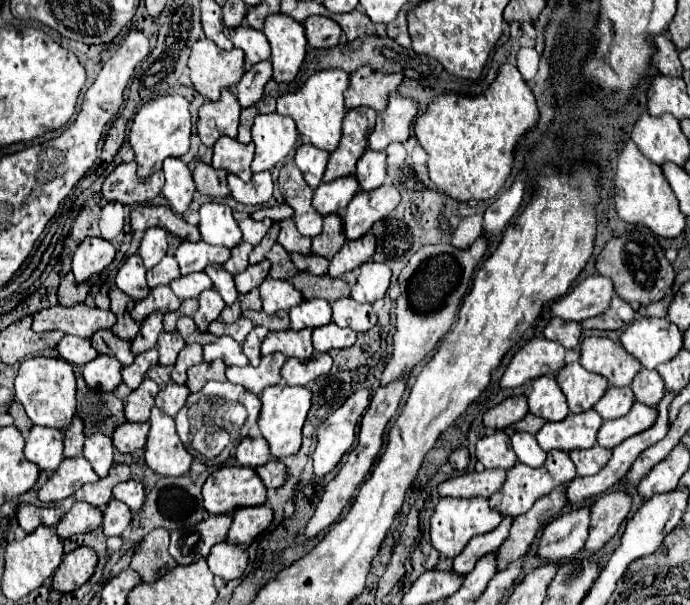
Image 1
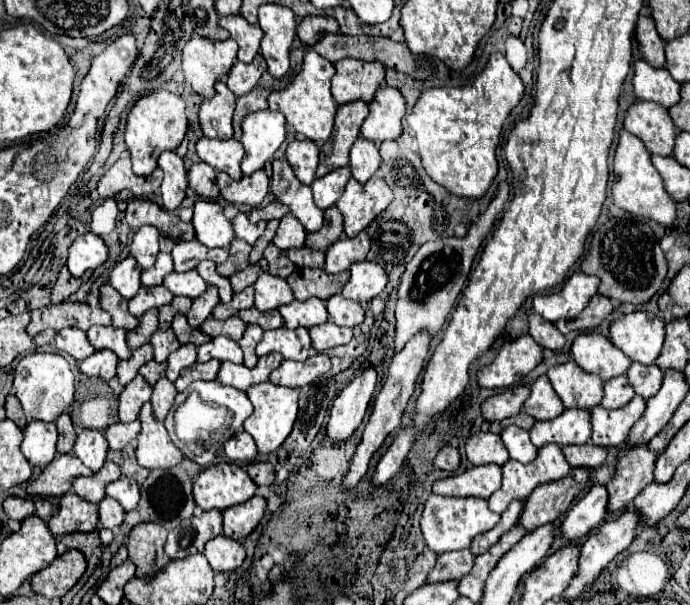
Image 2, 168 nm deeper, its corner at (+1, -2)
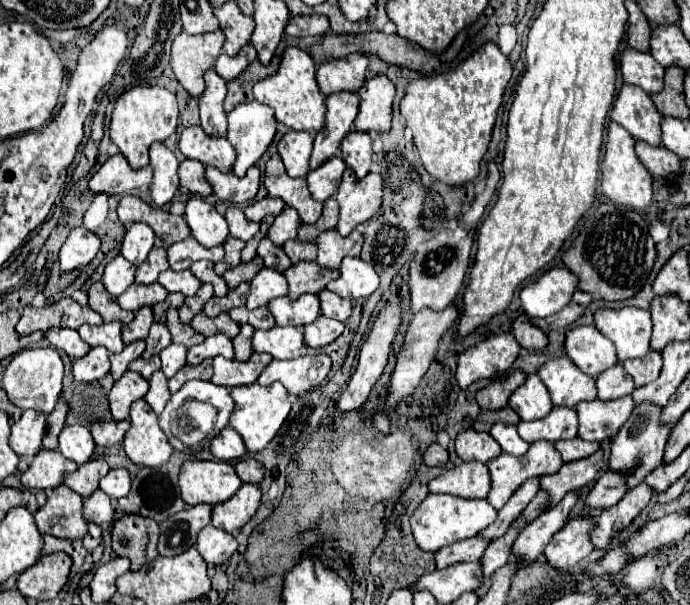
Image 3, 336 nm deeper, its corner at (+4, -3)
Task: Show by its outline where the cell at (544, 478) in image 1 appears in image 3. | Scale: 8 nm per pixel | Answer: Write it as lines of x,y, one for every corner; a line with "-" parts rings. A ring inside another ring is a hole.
547,441
531,443
529,451
523,457
511,457
507,453
501,453
487,463
493,479
487,501
493,505
493,509
499,511
527,479
553,475
555,471
559,471
561,465
561,455
555,451
553,443

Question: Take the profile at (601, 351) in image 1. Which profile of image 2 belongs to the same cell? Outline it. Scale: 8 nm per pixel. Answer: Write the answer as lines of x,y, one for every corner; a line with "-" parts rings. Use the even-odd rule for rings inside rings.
598,332
578,334
570,352
582,370
600,376
602,380
622,376
632,364
622,350
618,350
606,336

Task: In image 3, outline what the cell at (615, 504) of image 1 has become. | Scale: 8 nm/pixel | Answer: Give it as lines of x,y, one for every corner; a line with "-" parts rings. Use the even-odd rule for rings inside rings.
649,403
637,405
631,417
627,419
627,423
613,437
609,471
619,471
627,475
627,489
633,489
635,485
639,485
651,471
655,471
655,467
659,467
659,463
663,463
663,449
669,437
669,427
659,425
659,413
661,411

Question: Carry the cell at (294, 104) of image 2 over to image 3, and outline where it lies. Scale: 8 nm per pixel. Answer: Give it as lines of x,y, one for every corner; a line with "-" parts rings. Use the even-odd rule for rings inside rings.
287,47
283,51
279,71
275,75
255,83
253,95
259,103
269,105
275,111
275,119
279,123
287,125
289,129
317,133
323,129
327,107
325,107
325,95
319,91
315,71
317,71
317,65
313,63
309,53
305,53
303,49
297,49
297,47

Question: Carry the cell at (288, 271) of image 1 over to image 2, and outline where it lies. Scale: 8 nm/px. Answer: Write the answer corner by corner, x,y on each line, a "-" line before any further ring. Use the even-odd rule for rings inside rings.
268,244
264,250
264,258
268,260
268,272
280,278
288,278
294,272
294,264
288,260
286,252
278,250
274,244

